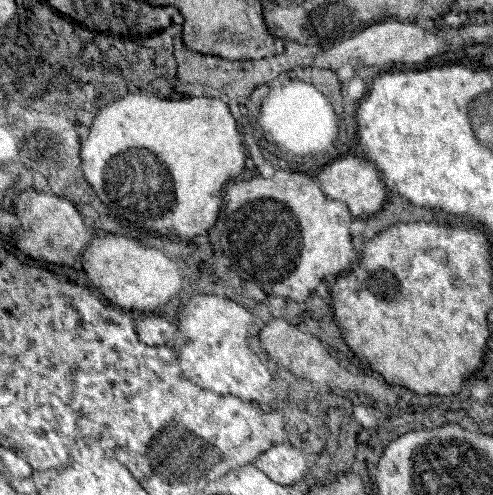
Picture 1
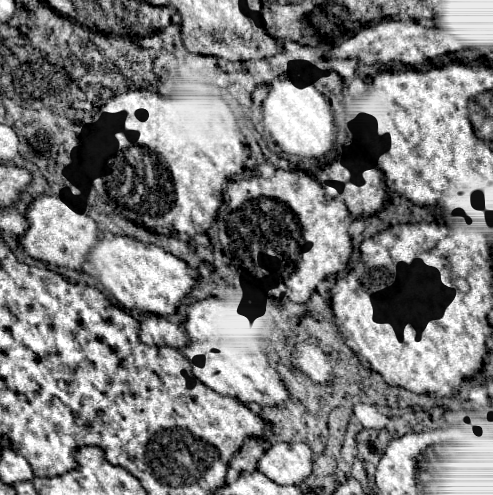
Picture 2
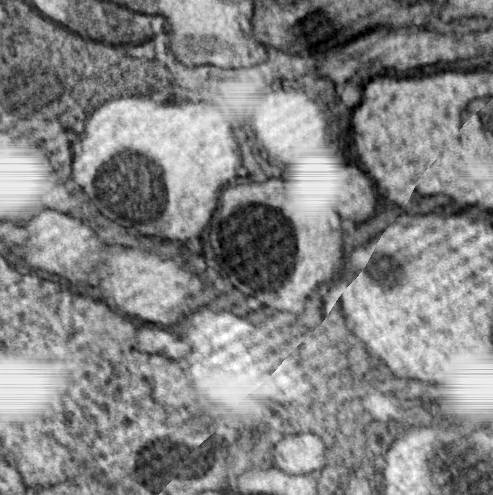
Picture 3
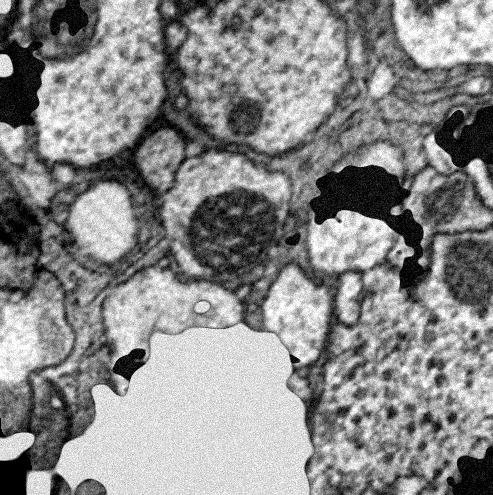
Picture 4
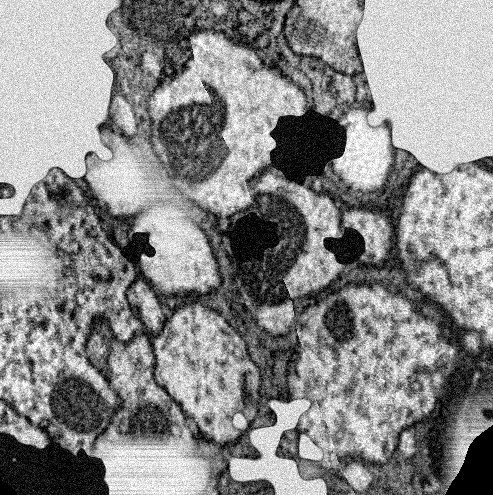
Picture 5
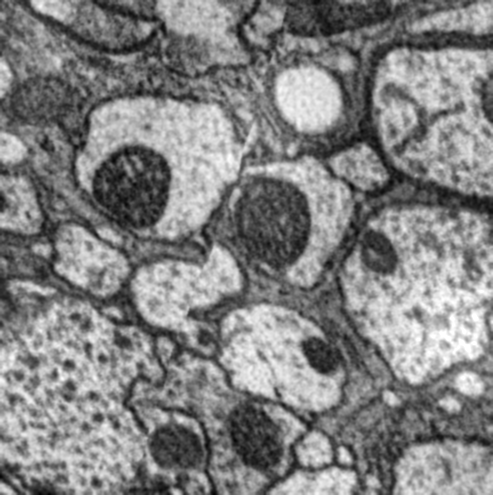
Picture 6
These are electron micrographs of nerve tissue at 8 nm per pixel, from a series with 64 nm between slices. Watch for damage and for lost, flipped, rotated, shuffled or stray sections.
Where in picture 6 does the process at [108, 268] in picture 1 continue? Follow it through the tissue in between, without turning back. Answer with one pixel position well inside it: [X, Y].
[177, 295]

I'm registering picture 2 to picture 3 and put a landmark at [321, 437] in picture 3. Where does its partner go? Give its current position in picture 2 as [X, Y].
[313, 445]

